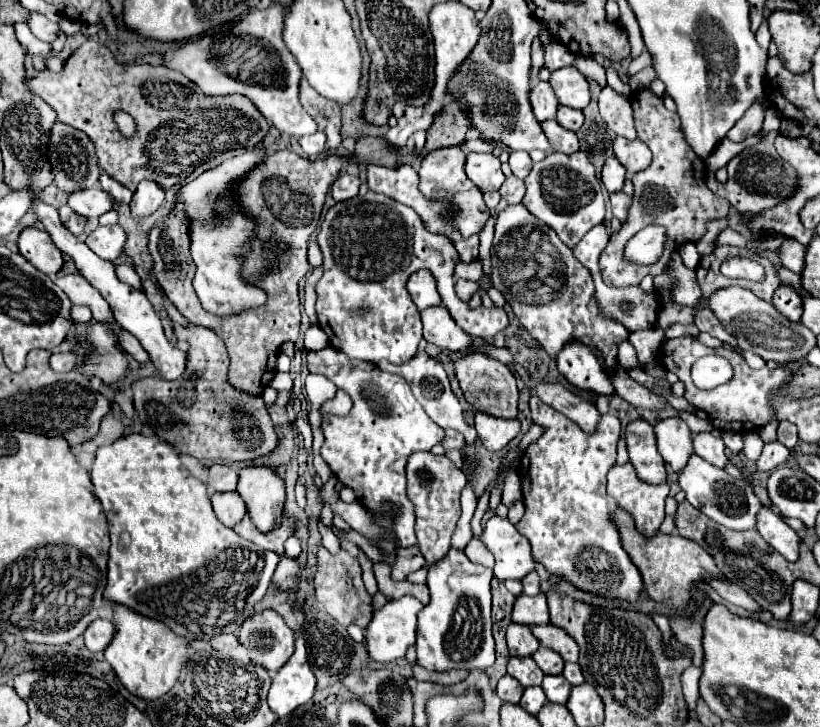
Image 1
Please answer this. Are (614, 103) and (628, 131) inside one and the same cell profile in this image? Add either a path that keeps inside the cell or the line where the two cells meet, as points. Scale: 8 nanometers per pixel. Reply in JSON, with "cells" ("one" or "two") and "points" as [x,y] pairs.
{"cells":"one","points":[[624,116]]}

